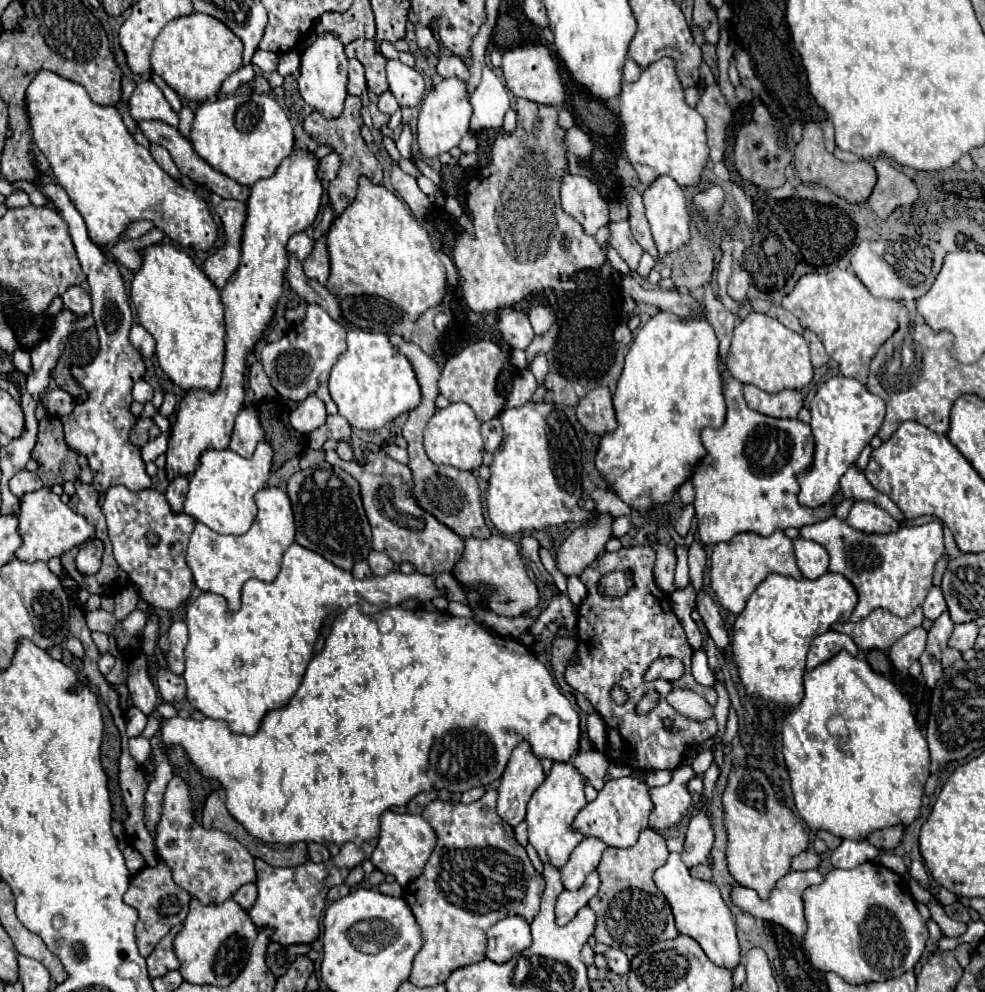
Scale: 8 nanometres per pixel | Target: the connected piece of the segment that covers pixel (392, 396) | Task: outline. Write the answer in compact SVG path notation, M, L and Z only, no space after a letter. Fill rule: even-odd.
M348 330L348 350L338 358L328 380L330 396L352 428L378 430L398 414L420 404L420 386L410 362L390 344L386 334Z

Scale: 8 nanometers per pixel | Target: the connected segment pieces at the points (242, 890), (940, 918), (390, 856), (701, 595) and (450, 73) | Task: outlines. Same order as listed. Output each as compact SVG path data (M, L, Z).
M244 884L238 888L238 892L232 896L238 904L242 904L242 908L250 910L254 900L256 900L256 884Z
M936 898L928 904L928 908L930 908L930 912L932 912L932 920L942 928L942 932L944 932L946 936L950 936L950 938L960 938L960 936L966 932L966 924L948 918L948 916L944 914L944 910L940 908L940 904L936 902Z
M384 812L380 818L380 836L378 846L374 848L370 860L372 864L384 872L396 876L396 882L406 888L408 882L418 878L436 846L436 834L432 826L418 814L396 814L396 812Z
M706 590L698 592L696 596L696 608L708 628L708 634L712 636L712 640L716 642L720 652L726 652L726 648L730 646L730 638L728 638L728 630L724 626L724 620L718 612L718 606L714 604L714 600L710 598L710 594Z
M442 52L440 54L436 70L438 70L438 74L442 78L460 78L462 82L468 82L468 78L470 78L470 70L464 64L464 60L454 56L454 54L450 54L450 52Z

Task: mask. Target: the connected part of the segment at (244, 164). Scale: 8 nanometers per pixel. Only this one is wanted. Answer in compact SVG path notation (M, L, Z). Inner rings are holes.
M234 94L204 102L196 110L190 140L202 160L242 186L252 186L256 180L272 176L280 162L294 150L288 116L274 98L258 94Z

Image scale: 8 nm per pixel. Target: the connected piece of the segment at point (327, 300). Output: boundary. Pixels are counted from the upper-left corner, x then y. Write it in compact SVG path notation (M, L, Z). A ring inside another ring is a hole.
M290 256L290 268L286 270L286 280L290 282L290 288L308 304L316 304L320 306L324 312L328 312L336 322L340 322L342 326L348 326L348 322L342 318L342 310L340 310L340 302L316 280L310 280L304 270L302 264L298 260L294 260L294 256Z

